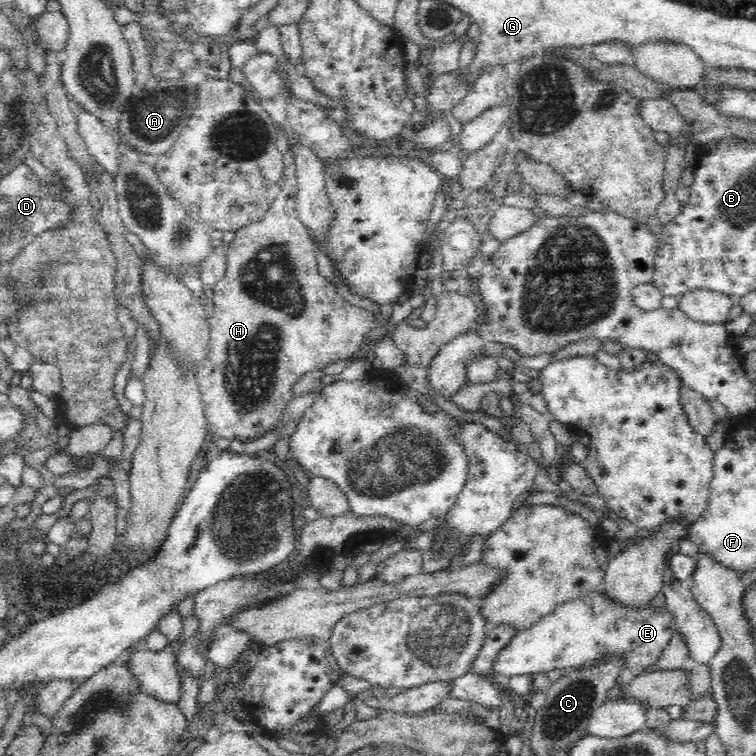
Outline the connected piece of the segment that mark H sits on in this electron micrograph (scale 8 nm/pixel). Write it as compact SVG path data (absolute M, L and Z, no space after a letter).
M292 146L284 152L285 184L282 193L258 222L235 231L234 240L226 245L224 278L209 288L212 292L210 354L195 377L214 438L252 442L266 436L297 397L294 386L302 376L312 370L324 370L326 366L352 356L366 340L367 334L384 324L384 319L375 318L371 311L347 302L338 294L336 286L320 275L314 240L295 211L299 192L296 158Z

